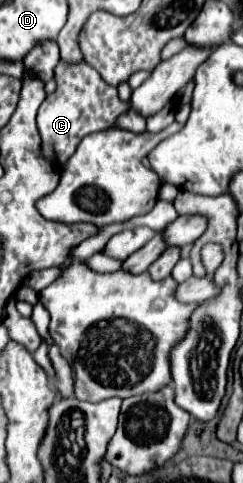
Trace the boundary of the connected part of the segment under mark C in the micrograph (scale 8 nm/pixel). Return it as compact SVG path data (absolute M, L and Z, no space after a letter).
M58 63L54 79L58 83L56 91L46 97L38 111L38 131L42 137L40 149L44 159L64 165L82 137L94 131L116 129L118 117L130 111L130 101L122 101L116 87L104 83L100 73L86 63L78 63L78 67L64 67L64 63Z

